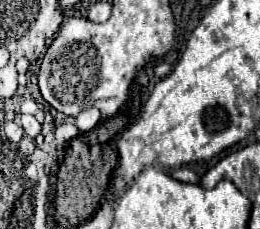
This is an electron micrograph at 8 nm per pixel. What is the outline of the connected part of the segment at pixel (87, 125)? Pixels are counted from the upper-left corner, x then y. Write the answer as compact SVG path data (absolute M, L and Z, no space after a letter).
M90 107L90 109L84 109L76 119L74 119L74 125L82 131L82 133L88 133L92 131L96 125L100 123L100 111L96 107Z

